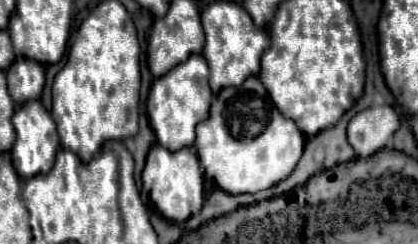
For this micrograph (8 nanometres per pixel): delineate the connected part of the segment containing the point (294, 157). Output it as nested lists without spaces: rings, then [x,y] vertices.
[[[256,76],[242,86],[222,88],[210,106],[210,116],[196,126],[194,148],[204,174],[228,194],[254,194],[292,174],[302,150],[304,136],[294,122],[286,120]]]

